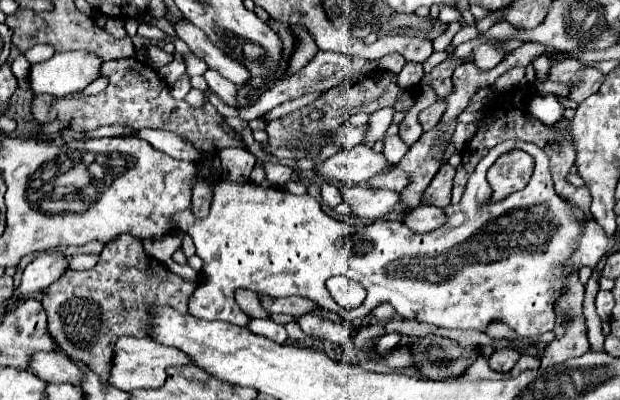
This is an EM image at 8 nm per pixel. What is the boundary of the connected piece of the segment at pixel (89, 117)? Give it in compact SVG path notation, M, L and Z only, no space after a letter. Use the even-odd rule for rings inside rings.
M137 58L105 62L101 68L101 76L109 76L111 82L97 96L83 96L81 92L67 96L67 98L35 96L33 108L31 108L33 118L43 124L53 122L53 120L63 120L73 130L95 130L105 124L131 126L133 130L141 130L141 128L169 130L169 132L175 132L181 138L189 140L201 154L217 154L229 146L243 146L243 142L233 140L229 134L225 134L219 128L217 120L221 120L221 116L209 102L205 102L203 110L193 110L183 100L179 100L179 102L173 100L169 96L169 86L159 80L157 72L149 64L145 64Z

